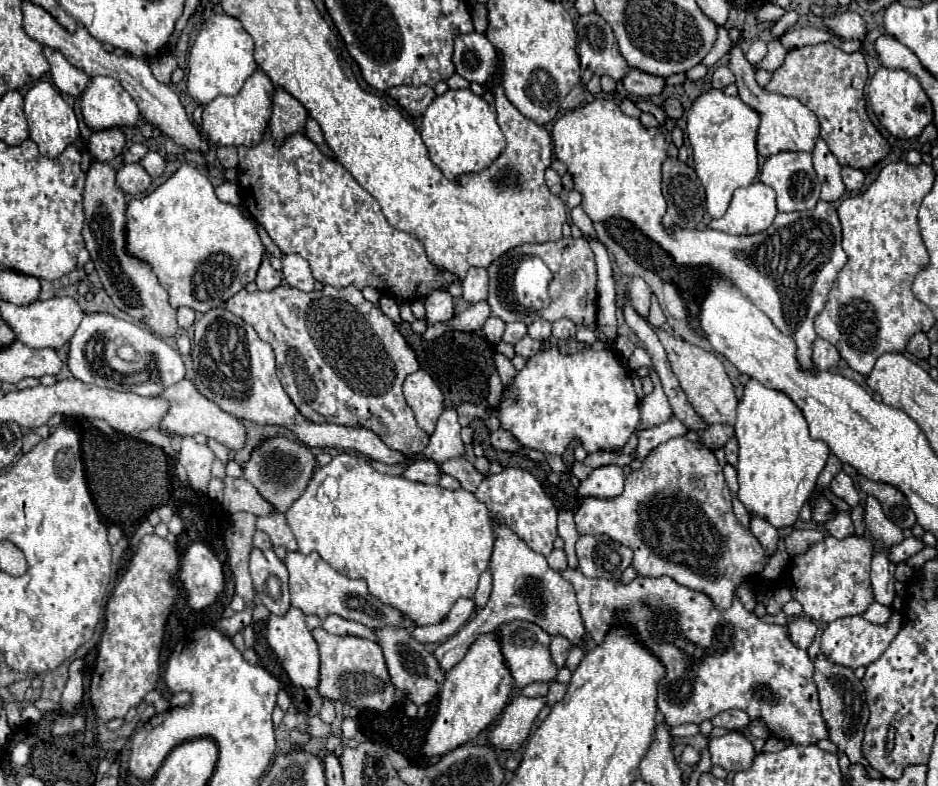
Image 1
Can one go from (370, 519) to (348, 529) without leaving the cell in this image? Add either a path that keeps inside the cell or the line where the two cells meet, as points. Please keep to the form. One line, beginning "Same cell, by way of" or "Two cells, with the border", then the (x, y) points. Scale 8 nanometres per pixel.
Same cell, by way of (356, 521)

